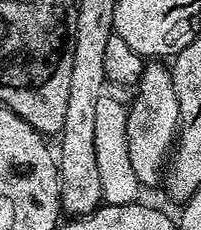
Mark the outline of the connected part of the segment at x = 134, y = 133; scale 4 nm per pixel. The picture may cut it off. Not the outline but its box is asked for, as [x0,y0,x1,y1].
[126,60,180,187]

